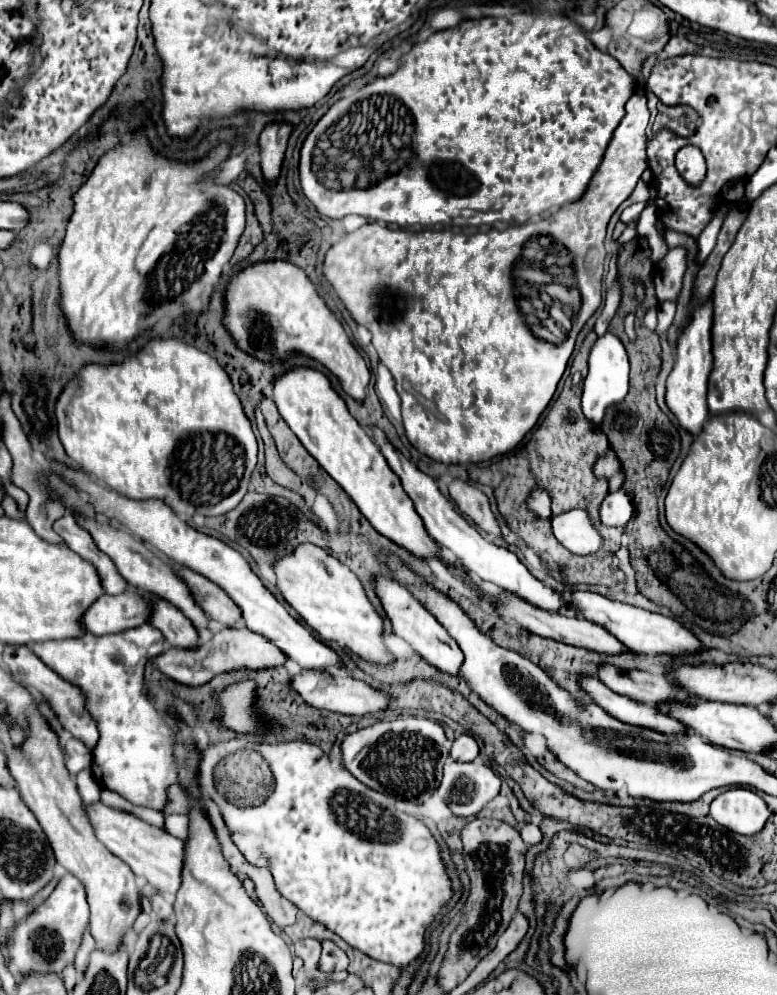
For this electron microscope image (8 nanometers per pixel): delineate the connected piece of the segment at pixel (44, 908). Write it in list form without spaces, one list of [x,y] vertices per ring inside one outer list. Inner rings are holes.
[[[66,873],[58,881],[52,895],[26,919],[16,923],[12,929],[8,929],[8,949],[10,949],[10,971],[16,977],[22,977],[30,971],[36,973],[58,973],[62,975],[62,969],[74,961],[76,949],[80,945],[80,937],[88,927],[88,903],[86,903],[86,891],[82,887],[82,881],[74,875]]]

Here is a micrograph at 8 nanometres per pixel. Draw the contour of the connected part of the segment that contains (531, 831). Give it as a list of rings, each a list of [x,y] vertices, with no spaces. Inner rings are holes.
[[[526,825],[522,831],[520,831],[522,839],[528,843],[528,845],[538,845],[542,841],[542,831],[536,827],[536,825]]]

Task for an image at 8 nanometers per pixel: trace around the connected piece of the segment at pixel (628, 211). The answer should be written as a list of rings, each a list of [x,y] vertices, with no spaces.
[[[650,200],[646,202],[639,202],[635,203],[629,207],[627,207],[620,216],[620,220],[627,224],[635,217],[639,216],[640,213],[643,211],[643,209],[647,206],[647,204],[650,202]]]

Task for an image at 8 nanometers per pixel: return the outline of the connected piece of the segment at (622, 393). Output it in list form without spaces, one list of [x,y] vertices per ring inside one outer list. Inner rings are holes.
[[[612,333],[598,337],[592,351],[590,351],[590,371],[584,379],[584,391],[582,391],[582,411],[592,423],[600,423],[606,407],[610,407],[610,405],[614,405],[626,397],[626,393],[628,393],[628,371],[630,371],[628,355],[626,355],[622,341]]]

